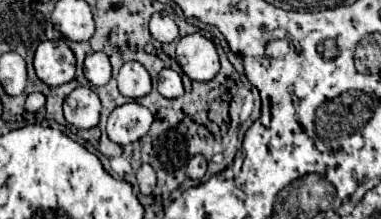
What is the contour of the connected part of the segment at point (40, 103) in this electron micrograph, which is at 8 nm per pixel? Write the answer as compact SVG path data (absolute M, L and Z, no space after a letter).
M29 93L25 109L31 113L37 113L41 107L45 107L45 95L43 93Z

